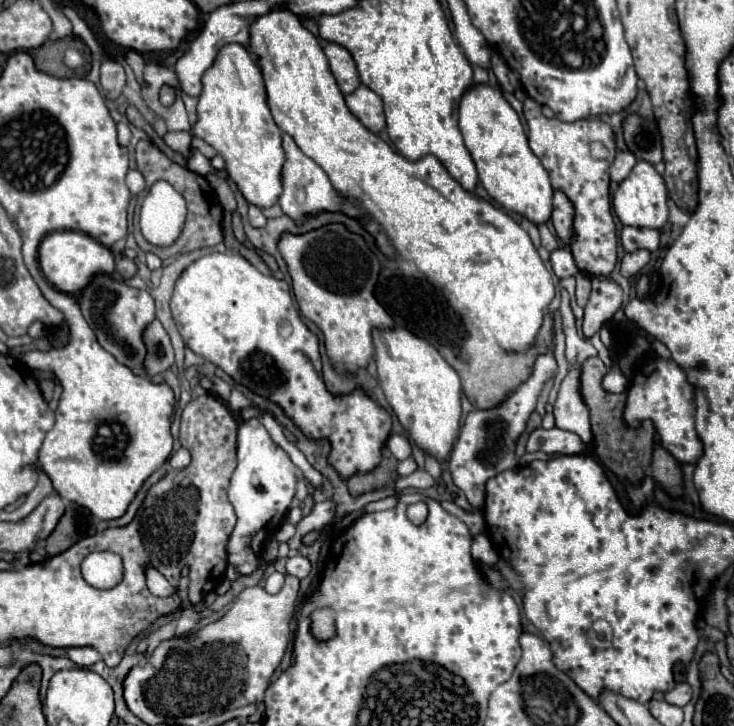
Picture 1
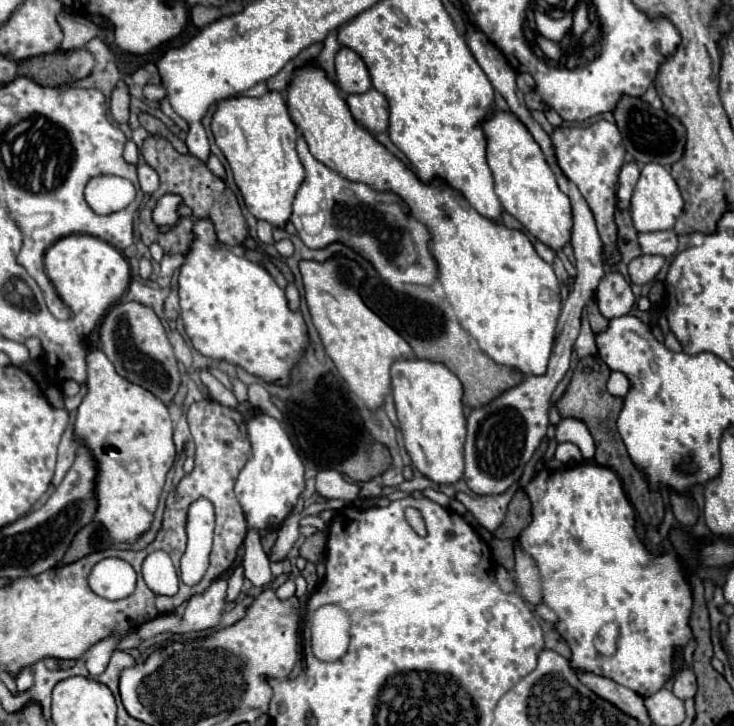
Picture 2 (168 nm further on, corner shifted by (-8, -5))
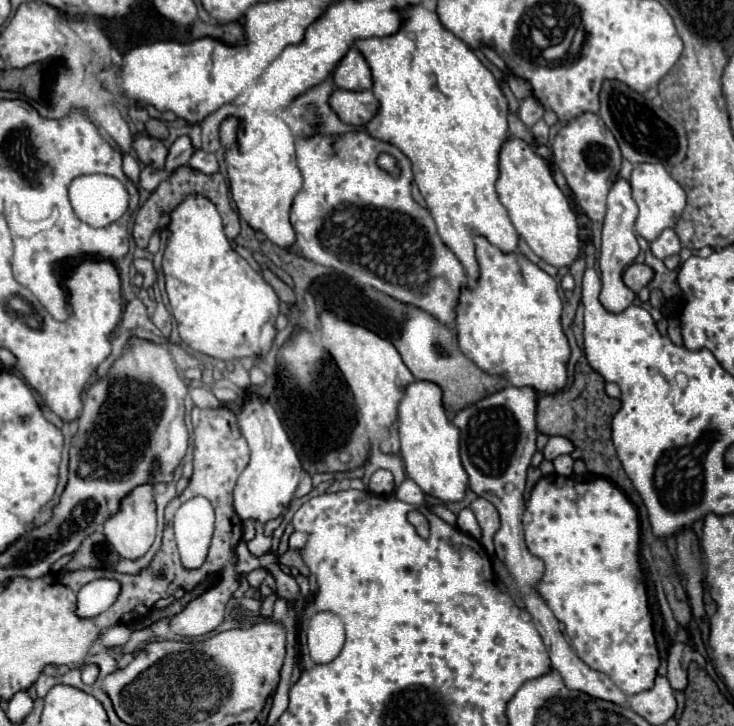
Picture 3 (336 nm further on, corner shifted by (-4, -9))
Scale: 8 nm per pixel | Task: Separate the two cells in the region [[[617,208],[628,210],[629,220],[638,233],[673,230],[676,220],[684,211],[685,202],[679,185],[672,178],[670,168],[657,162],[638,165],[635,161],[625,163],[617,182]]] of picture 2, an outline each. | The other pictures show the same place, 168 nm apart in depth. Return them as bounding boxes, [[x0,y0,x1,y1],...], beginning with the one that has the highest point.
[[617,161,641,210],[629,162,685,233]]

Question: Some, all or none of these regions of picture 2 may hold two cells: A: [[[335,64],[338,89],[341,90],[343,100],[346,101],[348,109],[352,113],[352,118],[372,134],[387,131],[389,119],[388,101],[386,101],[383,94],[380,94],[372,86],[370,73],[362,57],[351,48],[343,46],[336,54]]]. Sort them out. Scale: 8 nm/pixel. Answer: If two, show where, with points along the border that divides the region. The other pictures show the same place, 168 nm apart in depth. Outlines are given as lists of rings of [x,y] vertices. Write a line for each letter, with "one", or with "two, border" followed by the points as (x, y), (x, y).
A: two, border (372, 87), (362, 93), (347, 93), (343, 95)

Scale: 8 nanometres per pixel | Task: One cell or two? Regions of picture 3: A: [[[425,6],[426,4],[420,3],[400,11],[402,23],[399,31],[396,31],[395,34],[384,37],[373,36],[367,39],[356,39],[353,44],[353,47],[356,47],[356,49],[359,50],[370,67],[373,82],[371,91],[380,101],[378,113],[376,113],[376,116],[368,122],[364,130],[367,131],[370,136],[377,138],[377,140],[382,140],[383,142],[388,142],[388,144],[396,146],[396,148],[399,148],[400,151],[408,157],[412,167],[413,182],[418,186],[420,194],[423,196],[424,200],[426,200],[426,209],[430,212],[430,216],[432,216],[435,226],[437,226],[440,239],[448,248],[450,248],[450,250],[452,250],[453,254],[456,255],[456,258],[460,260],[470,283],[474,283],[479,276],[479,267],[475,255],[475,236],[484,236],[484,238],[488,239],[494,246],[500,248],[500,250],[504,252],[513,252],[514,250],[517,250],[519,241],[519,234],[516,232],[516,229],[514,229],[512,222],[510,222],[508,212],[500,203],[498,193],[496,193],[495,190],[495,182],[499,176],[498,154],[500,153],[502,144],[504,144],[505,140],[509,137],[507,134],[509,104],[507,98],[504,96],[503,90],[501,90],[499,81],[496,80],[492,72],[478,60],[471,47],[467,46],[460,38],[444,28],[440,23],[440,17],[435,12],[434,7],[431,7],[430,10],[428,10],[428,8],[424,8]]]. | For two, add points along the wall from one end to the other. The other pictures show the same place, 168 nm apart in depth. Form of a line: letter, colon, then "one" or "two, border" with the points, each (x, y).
A: one

